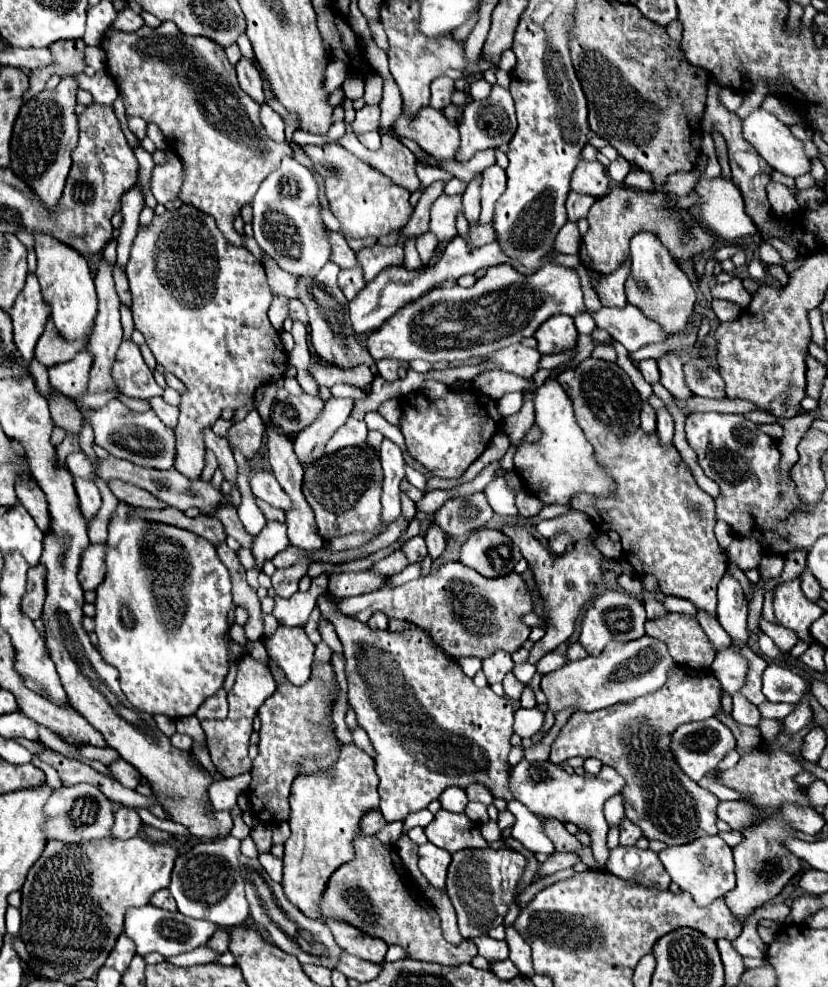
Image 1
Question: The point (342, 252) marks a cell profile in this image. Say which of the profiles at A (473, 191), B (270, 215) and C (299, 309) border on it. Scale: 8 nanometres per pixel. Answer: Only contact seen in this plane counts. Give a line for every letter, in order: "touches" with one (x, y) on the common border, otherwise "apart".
A: apart
B: touches (331, 245)
C: apart

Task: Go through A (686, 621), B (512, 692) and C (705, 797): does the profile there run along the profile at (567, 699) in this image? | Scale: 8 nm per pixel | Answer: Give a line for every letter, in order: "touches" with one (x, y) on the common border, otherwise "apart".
A: touches (664, 644)
B: apart
C: touches (629, 700)

